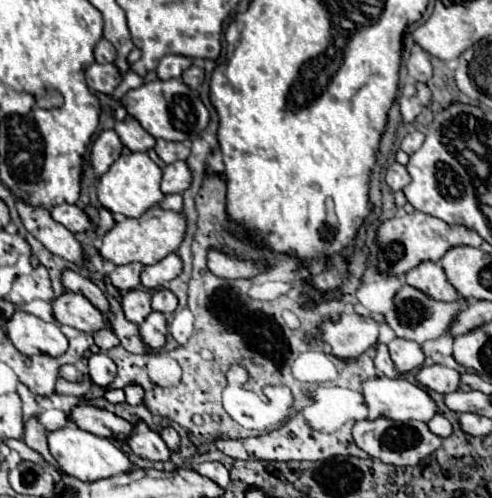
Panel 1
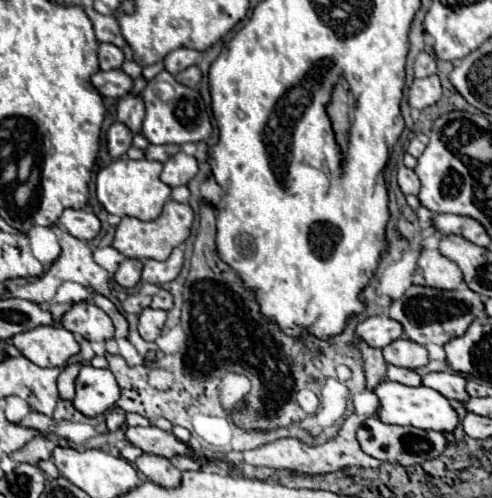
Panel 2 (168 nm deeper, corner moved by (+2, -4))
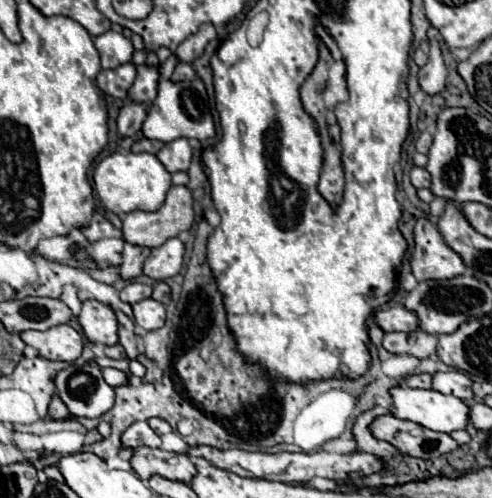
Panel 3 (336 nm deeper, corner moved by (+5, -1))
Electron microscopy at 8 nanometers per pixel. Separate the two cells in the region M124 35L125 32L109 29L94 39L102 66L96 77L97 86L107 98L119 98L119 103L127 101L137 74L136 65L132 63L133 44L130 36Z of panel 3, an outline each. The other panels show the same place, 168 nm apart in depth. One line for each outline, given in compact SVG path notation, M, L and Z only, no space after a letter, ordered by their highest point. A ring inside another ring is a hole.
M109 29L107 32L95 37L94 45L99 51L102 69L114 69L121 64L132 63L134 53L130 36L125 32Z
M135 63L121 64L114 69L102 69L96 77L97 86L107 98L119 98L119 103L126 102L128 92L136 79Z

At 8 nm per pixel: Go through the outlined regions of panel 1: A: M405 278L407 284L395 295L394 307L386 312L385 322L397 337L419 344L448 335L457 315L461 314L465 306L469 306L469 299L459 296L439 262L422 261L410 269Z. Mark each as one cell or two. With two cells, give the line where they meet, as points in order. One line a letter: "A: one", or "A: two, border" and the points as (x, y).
A: two, border (407, 284), (409, 283), (424, 291), (433, 298), (446, 301), (454, 300), (458, 295)

